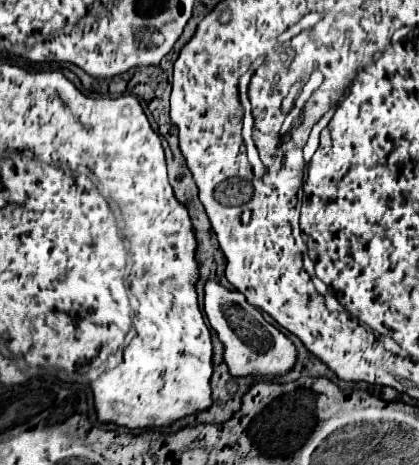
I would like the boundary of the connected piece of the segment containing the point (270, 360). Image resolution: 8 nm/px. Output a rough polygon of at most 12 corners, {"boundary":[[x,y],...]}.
{"boundary":[[205,282],[233,376],[279,376],[297,350],[241,292]]}

